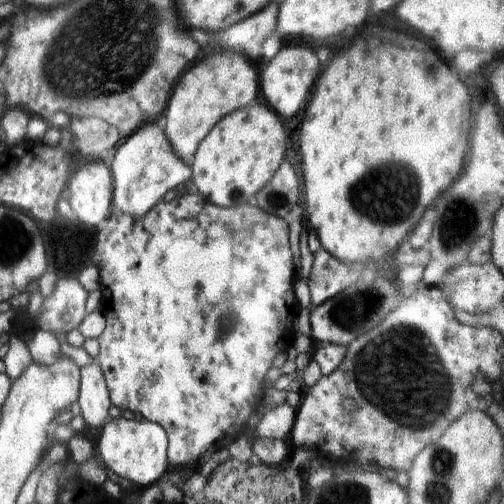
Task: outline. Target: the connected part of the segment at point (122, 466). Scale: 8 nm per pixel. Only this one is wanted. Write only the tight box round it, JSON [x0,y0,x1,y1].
[96,416,168,485]

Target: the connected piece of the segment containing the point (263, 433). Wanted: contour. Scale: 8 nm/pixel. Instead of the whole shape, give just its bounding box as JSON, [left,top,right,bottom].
[256,403,296,440]

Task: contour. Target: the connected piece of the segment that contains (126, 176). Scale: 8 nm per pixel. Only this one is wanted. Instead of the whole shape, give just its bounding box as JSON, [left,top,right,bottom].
[110,122,193,218]

